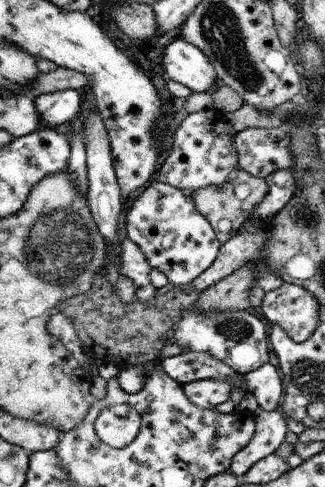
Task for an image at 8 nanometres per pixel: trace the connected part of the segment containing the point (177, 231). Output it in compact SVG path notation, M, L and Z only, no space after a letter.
M157 181L133 201L124 234L141 249L151 268L157 268L167 276L169 283L177 287L191 284L213 264L221 244L211 224L197 210L194 202L185 198L181 189Z

